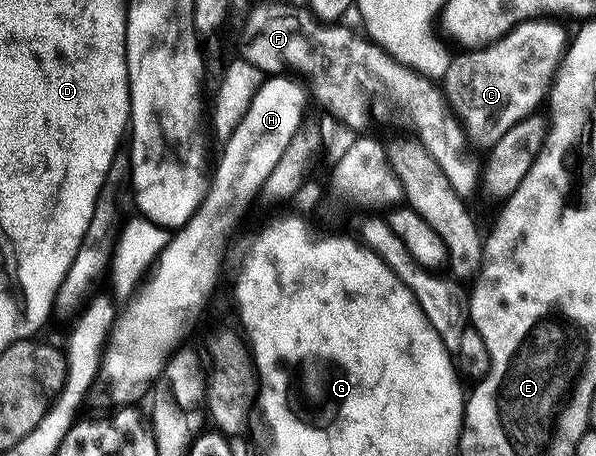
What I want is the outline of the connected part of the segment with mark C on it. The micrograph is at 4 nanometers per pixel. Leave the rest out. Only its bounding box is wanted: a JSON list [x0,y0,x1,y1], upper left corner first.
[441,19,569,149]

